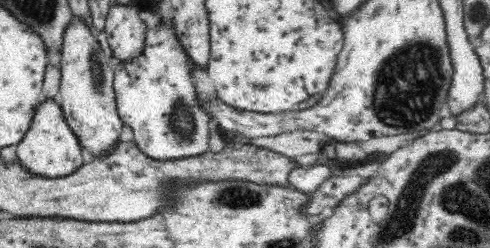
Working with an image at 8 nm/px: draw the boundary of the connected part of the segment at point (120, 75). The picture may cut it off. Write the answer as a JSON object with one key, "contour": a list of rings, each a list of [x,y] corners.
{"contour":[[[159,18],[154,26],[146,25],[144,38],[145,45],[138,56],[127,61],[116,61],[114,64],[116,110],[122,125],[131,127],[139,148],[149,157],[158,160],[196,156],[207,151],[210,141],[210,117],[199,102],[199,93],[194,80],[194,73],[205,69],[195,64],[187,53],[172,19],[166,21]]]}

